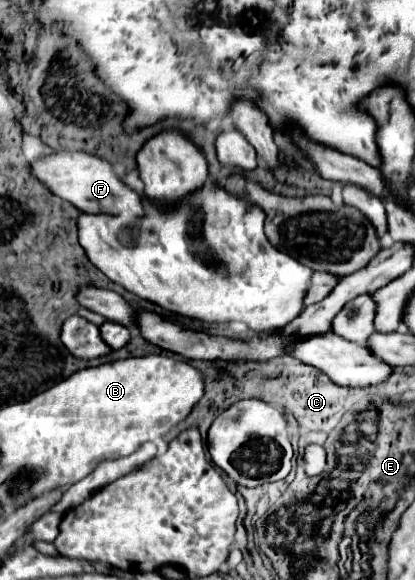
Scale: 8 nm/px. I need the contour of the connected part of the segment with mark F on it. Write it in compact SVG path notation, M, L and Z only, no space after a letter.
M57 152L33 162L31 170L53 194L73 202L85 214L117 216L121 212L129 212L133 218L145 216L145 200L141 198L141 194L127 186L109 162L97 156L85 152Z

